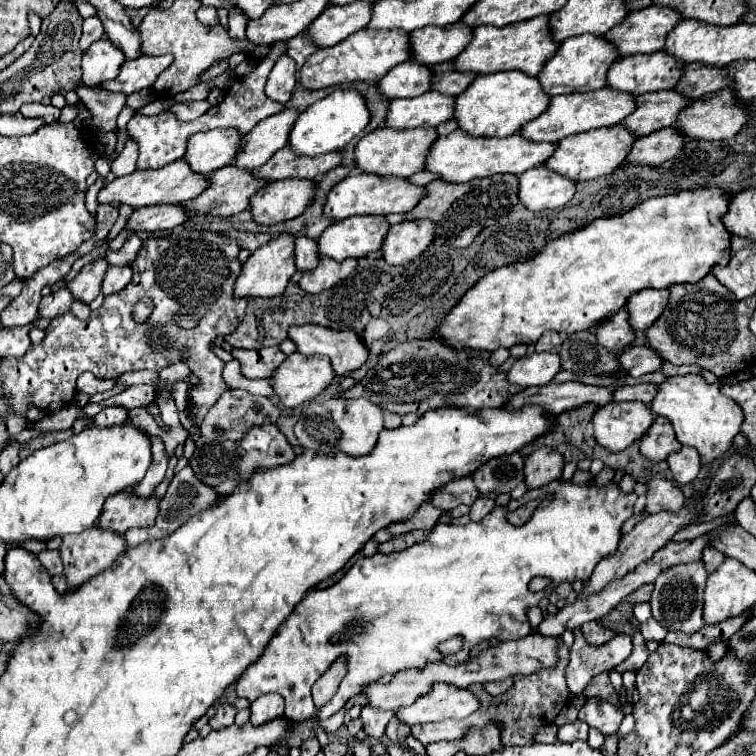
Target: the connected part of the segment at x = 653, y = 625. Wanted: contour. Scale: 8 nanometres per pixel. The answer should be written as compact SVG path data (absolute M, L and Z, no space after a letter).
M648 619L646 623L642 623L642 635L644 635L646 641L654 639L654 641L662 643L664 637L666 637L666 629L660 623L656 623L654 619Z

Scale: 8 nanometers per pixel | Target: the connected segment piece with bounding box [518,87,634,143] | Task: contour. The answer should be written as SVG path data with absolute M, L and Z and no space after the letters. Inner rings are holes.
M604 87L600 91L588 91L588 93L558 95L558 97L550 99L548 109L540 117L522 125L522 129L518 133L528 141L558 143L560 139L574 135L574 133L618 125L628 113L632 113L632 109L634 109L634 97L628 93L620 93L616 89L610 89L610 87Z

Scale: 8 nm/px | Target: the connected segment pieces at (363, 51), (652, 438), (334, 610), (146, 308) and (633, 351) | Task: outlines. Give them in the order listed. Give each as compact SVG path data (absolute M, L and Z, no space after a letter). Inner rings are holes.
M360 29L338 45L318 49L310 55L302 67L302 89L326 89L332 85L366 81L378 83L392 67L408 59L408 35L406 33L384 33L384 29L370 31Z
M656 417L650 429L640 439L640 453L652 463L662 463L672 451L678 451L682 445L678 443L672 423L664 417Z
M554 479L554 481L552 481L550 485L546 485L546 487L526 491L524 497L512 499L508 505L502 505L502 507L498 505L498 507L494 507L494 511L492 511L490 515L486 515L486 517L482 519L482 523L470 521L468 525L462 525L462 527L438 523L438 525L432 529L432 533L426 537L424 543L416 543L416 545L412 545L412 547L408 547L408 549L394 551L394 553L388 553L388 555L376 553L376 555L372 555L372 557L360 557L360 559L346 571L346 575L344 575L338 583L334 583L334 585L328 587L328 589L308 593L308 595L296 605L296 609L292 611L292 615L280 625L280 629L276 631L276 635L274 635L272 641L268 643L268 647L266 647L266 651L262 653L262 657L260 657L256 663L252 663L252 665L242 673L242 677L238 679L236 691L238 691L240 697L246 697L246 699L250 699L250 701L258 699L258 697L264 695L264 693L280 693L280 695L284 697L284 701L286 701L286 717L290 717L290 719L294 719L294 721L306 721L306 719L312 719L312 717L328 719L328 717L332 717L334 713L338 713L338 711L348 703L350 697L358 695L358 693L360 693L360 687L366 685L368 681L376 681L376 679L380 679L380 677L384 677L384 675L388 675L388 673L398 673L398 671L404 671L404 669L422 669L424 665L436 663L436 661L442 661L442 663L446 663L446 665L456 665L456 663L460 665L460 663L466 663L466 661L468 661L470 649L472 649L474 645L482 643L482 641L490 641L490 639L498 639L498 641L522 639L522 637L526 637L526 635L530 633L530 623L528 623L526 611L528 611L532 605L538 605L540 599L542 599L542 597L548 597L548 595L552 593L552 589L554 589L554 587L548 587L548 589L544 589L544 591L532 593L532 591L528 589L530 579L536 577L536 575L548 575L554 583L570 581L570 579L572 579L572 583L574 583L576 579L578 579L578 581L588 581L590 575L592 575L592 571L594 571L594 567L596 567L596 563L598 563L600 559L604 559L604 557L608 557L608 555L614 555L614 553L618 551L618 545L620 545L620 539L622 539L622 523L632 517L636 499L638 499L638 495L636 495L634 491L632 491L632 493L622 493L622 489L620 489L620 485L618 485L616 481L610 481L610 483L606 483L606 485L596 485L596 483L594 483L594 485L576 485L576 483L572 483L572 481ZM548 495L554 495L554 501L548 501L548 499L546 499ZM532 499L542 499L542 503L536 507L536 511L532 513L530 521L526 521L522 527L514 527L512 523L508 523L506 515L508 515L510 511L514 511L516 507L520 507L520 505L532 501ZM456 635L462 635L462 637L464 637L464 647L462 647L462 651L456 653L456 655L452 655L452 657L442 657L442 653L438 651L438 645L444 643L444 641L448 641L450 637L456 637ZM338 655L346 655L346 657L348 657L348 673L346 673L346 677L342 679L340 689L336 691L336 695L332 697L332 701L318 709L318 707L314 705L314 701L312 701L312 693L310 693L310 691L312 691L312 685L314 685L314 681L330 667L330 663L332 663Z
M142 299L139 304L135 305L134 311L134 319L139 323L144 323L146 319L148 319L148 315L150 315L150 311L152 311L152 300L151 299Z
M642 345L642 347L628 347L624 349L620 355L618 355L618 369L630 377L640 377L644 373L652 373L652 371L658 371L662 365L662 359L660 355Z

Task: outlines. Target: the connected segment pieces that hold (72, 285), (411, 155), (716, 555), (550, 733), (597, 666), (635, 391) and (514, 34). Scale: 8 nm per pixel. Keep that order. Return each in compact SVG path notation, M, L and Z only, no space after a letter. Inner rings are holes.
M96 259L96 261L84 265L84 269L68 283L72 297L76 301L90 305L100 293L100 281L104 279L104 269L108 269L106 259Z
M376 129L360 139L360 143L354 149L354 163L362 173L372 173L378 177L410 177L412 173L418 173L424 169L424 161L428 155L430 145L436 139L436 129L408 129L408 131L396 131L396 129Z
M708 547L708 549L704 549L704 557L702 557L702 561L704 561L704 565L706 565L706 571L708 571L708 573L714 573L714 571L722 565L724 555L722 555L718 549Z
M544 725L544 727L540 727L538 729L538 733L534 735L534 739L536 739L536 743L556 743L558 739L556 739L556 725Z
M580 629L574 631L574 637L576 641L566 667L566 681L572 695L582 693L594 675L620 665L632 653L632 637L626 633L620 633L612 641L598 647L586 643Z
M638 383L632 387L620 387L612 393L614 401L642 401L642 403L650 403L652 397L656 395L656 385L652 383Z
M540 15L536 19L512 23L506 27L490 27L490 25L476 27L468 47L452 63L454 71L460 73L490 75L498 71L522 71L534 77L540 73L542 65L554 55L556 47L558 45L548 37L548 15Z

